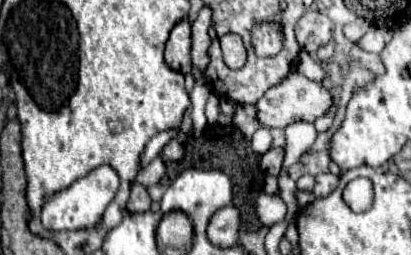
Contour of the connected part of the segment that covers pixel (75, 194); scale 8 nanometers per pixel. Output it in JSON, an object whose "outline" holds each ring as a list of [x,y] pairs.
{"outline":[[[100,165],[100,167],[92,169],[86,177],[74,181],[70,187],[50,195],[44,201],[44,207],[42,207],[42,225],[48,231],[94,227],[100,221],[106,205],[112,201],[112,187],[118,187],[118,185],[120,185],[120,177],[118,177],[118,173],[110,165]]]}

